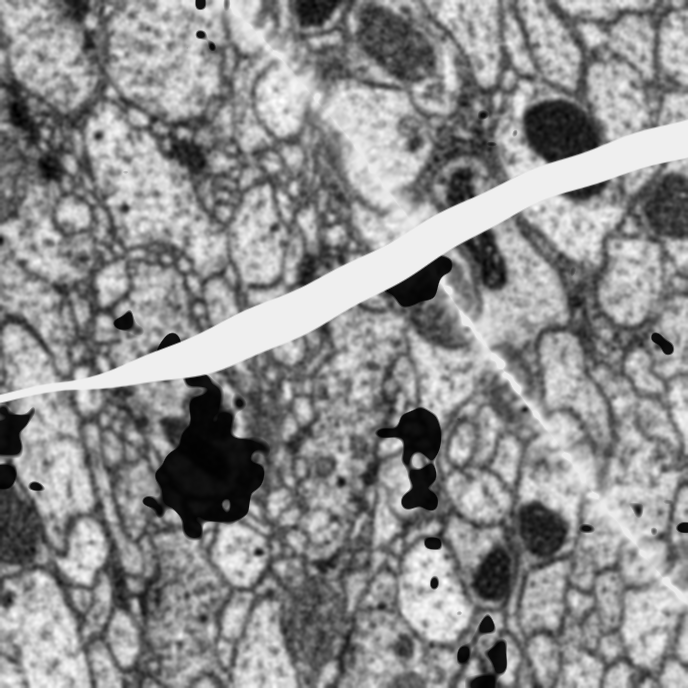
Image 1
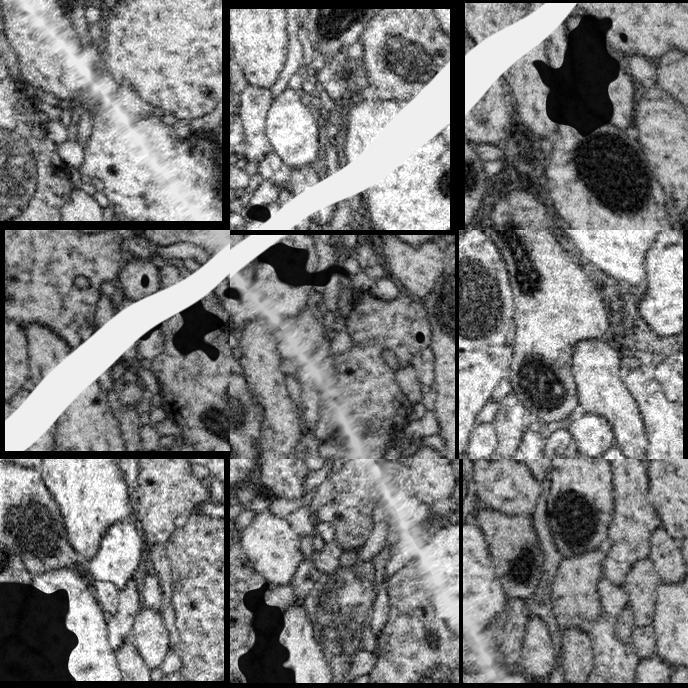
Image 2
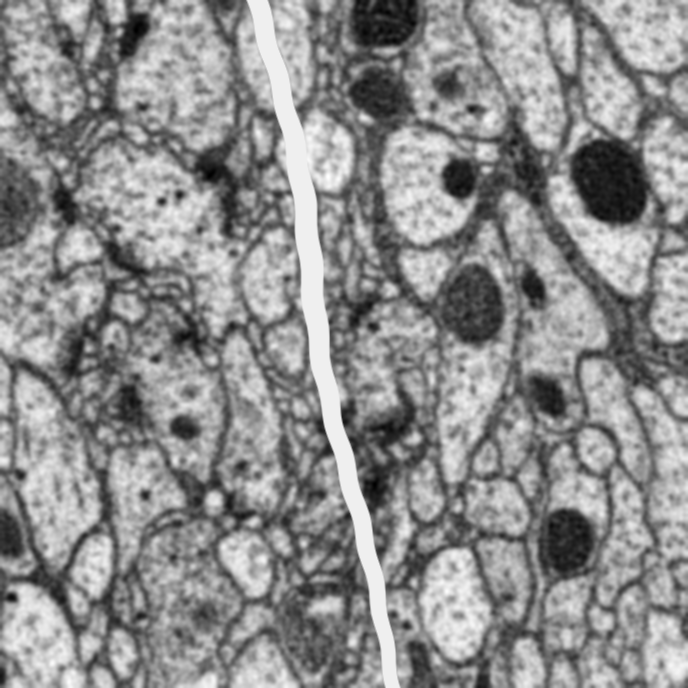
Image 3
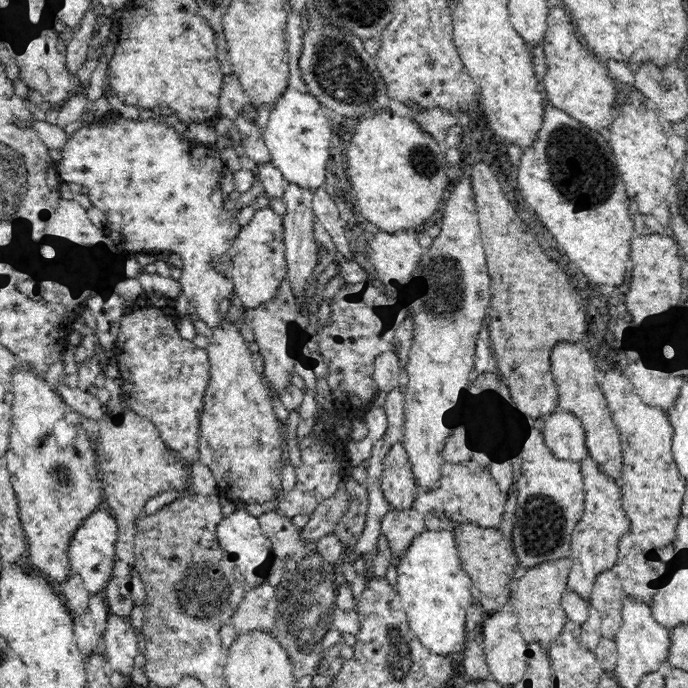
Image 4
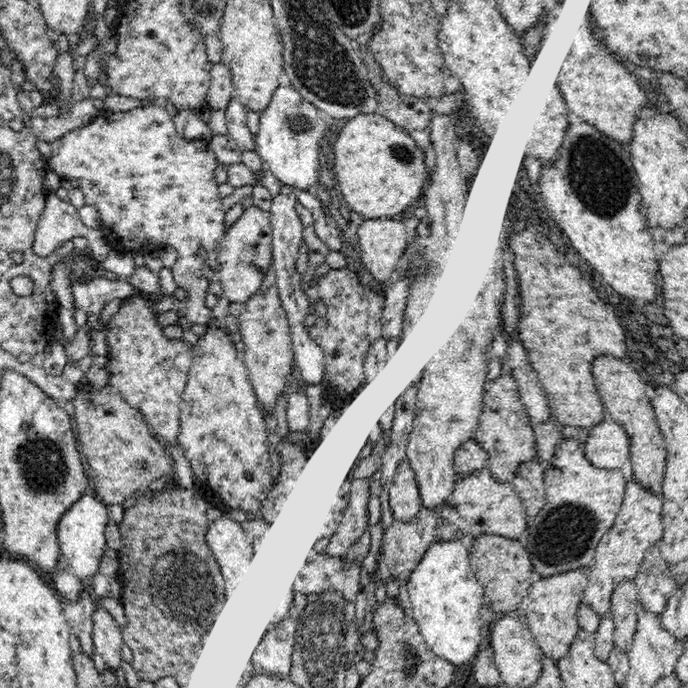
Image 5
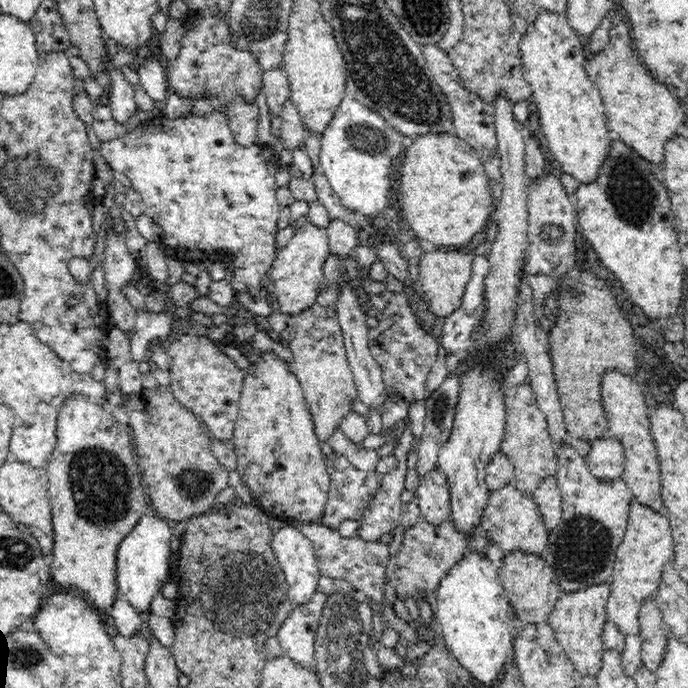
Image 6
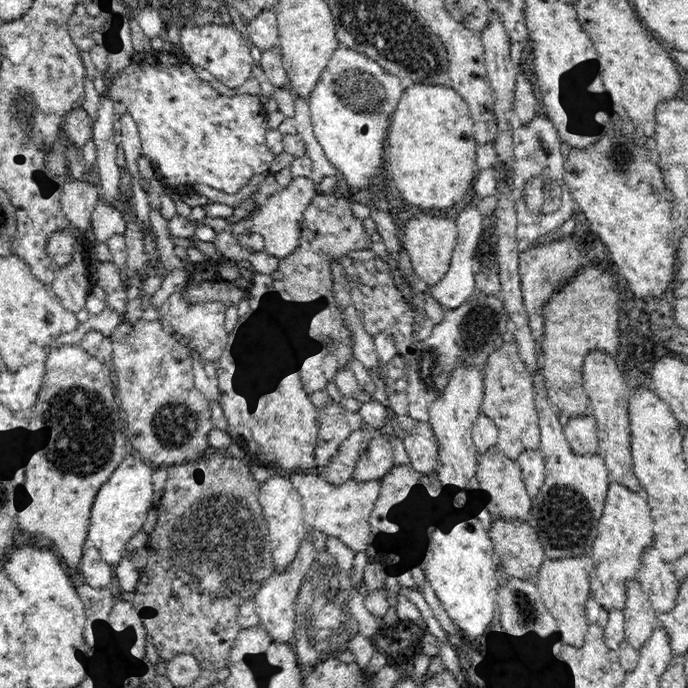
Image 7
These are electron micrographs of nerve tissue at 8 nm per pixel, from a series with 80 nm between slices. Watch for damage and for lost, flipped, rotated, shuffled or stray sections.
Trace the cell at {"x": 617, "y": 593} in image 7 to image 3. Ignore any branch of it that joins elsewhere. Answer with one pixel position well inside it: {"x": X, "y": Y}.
{"x": 621, "y": 562}

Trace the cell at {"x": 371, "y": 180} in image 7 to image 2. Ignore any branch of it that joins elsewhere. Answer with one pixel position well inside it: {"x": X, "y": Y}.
{"x": 293, "y": 131}

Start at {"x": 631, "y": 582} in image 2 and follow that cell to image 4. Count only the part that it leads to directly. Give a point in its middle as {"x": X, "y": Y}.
{"x": 608, "y": 595}

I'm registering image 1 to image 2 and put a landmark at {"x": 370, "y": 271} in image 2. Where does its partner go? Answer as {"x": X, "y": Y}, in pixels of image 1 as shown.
{"x": 341, "y": 243}

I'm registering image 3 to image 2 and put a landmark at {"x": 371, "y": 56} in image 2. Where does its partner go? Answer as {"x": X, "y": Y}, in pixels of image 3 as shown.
{"x": 403, "y": 79}

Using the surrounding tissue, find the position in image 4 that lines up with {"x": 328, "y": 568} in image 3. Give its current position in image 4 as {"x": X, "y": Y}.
{"x": 318, "y": 547}

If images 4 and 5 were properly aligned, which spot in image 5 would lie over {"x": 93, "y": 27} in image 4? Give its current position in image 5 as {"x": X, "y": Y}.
{"x": 86, "y": 25}

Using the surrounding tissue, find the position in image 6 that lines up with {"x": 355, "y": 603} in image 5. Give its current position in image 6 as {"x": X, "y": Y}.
{"x": 379, "y": 592}

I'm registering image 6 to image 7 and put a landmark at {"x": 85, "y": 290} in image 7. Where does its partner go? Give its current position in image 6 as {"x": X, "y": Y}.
{"x": 96, "y": 353}

